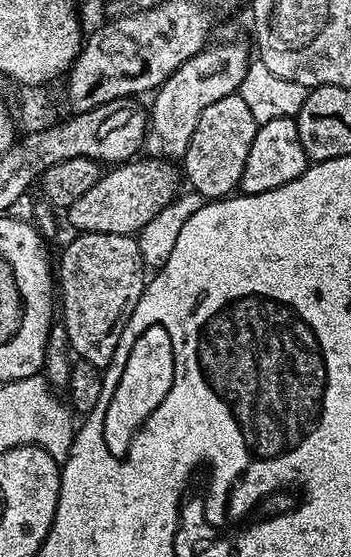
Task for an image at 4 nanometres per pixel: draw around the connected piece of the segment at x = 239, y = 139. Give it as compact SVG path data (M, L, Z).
M239 92L226 95L226 99L218 99L218 103L206 107L206 111L202 111L202 119L198 119L198 127L194 127L190 147L186 147L182 158L182 173L187 184L189 181L190 189L200 193L205 199L223 199L235 194L257 128L253 112Z

